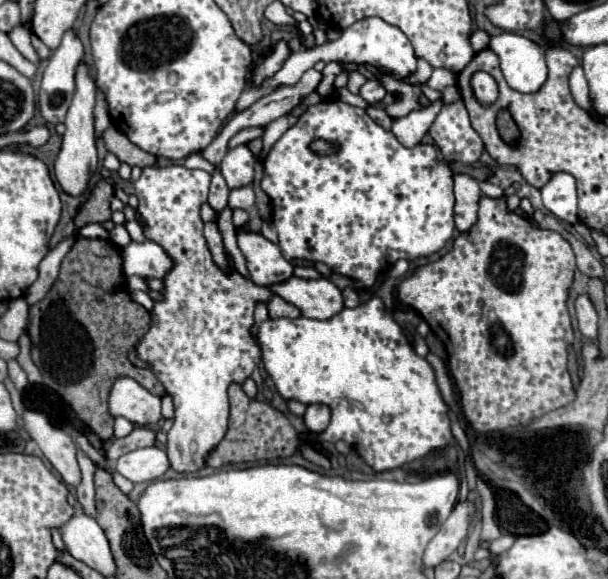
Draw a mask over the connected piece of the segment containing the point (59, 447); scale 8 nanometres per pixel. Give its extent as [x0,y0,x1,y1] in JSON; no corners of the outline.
[24,411,82,487]

